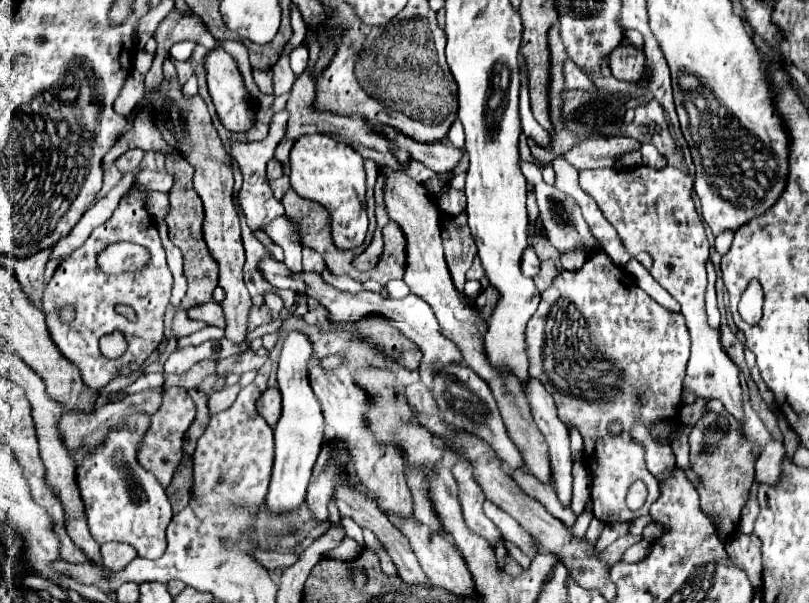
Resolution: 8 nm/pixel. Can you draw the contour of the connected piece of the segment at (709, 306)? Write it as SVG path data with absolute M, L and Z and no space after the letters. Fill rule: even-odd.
M708 261L706 265L708 269L708 287L706 287L706 317L708 317L708 325L712 325L714 329L720 327L720 313L718 313L718 305L716 305L716 291L714 291L714 283L716 283L716 273L712 263Z

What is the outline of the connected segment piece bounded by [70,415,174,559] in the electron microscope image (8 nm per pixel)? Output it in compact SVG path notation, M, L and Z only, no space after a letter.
M130 417L122 427L126 431L110 431L110 437L106 441L104 447L96 449L90 457L82 457L80 453L70 453L78 465L76 475L78 475L78 485L80 485L80 497L86 505L86 517L88 517L88 529L92 533L92 537L104 545L108 541L122 541L122 543L130 543L134 545L134 549L138 551L138 555L146 557L146 559L158 559L162 557L168 541L166 541L166 527L172 521L172 505L164 493L164 489L160 487L160 483L156 479L150 477L148 471L140 469L140 465L136 465L136 441L140 441L140 433L144 433L144 429L150 425L150 417Z

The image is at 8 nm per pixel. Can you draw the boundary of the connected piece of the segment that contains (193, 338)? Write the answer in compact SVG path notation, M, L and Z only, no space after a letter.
M206 325L206 327L200 329L198 333L178 339L178 347L186 347L186 345L200 345L200 343L204 343L208 340L218 340L222 339L222 337L224 337L224 329L214 327L214 325Z

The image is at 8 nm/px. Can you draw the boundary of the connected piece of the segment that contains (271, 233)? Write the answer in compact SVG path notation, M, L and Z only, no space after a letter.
M288 215L276 217L264 227L264 233L284 249L284 263L292 271L302 271L302 247L300 247L300 229L298 223Z

